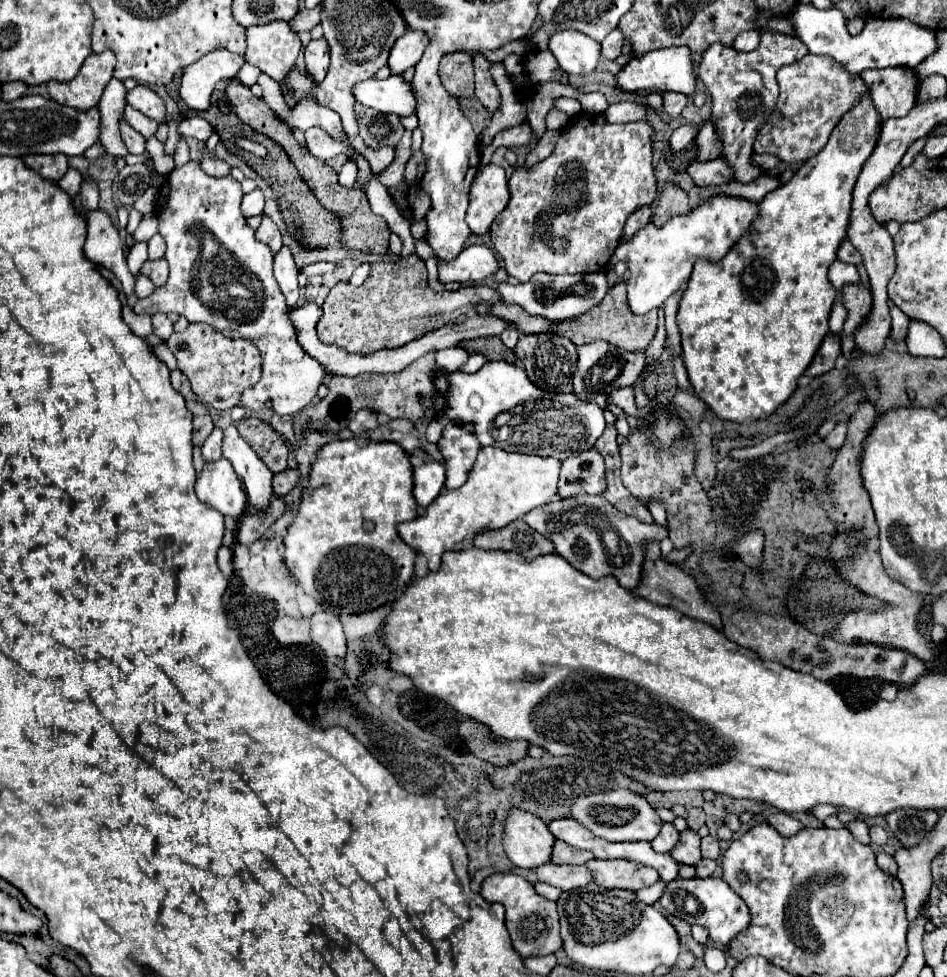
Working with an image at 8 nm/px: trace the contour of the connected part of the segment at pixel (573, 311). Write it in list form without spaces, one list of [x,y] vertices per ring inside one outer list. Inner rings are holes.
[[[592,272],[592,274],[536,274],[532,276],[526,284],[510,286],[510,284],[498,284],[496,290],[502,294],[502,300],[506,304],[520,304],[526,308],[530,314],[548,318],[552,322],[560,322],[566,318],[576,318],[580,314],[586,314],[590,308],[602,302],[602,298],[608,292],[608,282],[606,282],[606,272]]]

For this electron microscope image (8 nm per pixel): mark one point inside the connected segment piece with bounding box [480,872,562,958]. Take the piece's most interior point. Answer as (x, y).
(532, 920)

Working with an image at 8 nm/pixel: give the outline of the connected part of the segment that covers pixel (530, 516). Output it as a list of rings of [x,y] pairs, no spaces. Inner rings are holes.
[[[590,494],[550,502],[544,508],[528,512],[524,516],[524,522],[542,536],[550,538],[554,544],[554,552],[566,558],[574,568],[588,574],[590,578],[612,574],[626,590],[638,586],[646,542],[664,540],[668,536],[668,530],[664,526],[644,524],[638,518],[616,510],[608,500],[604,500],[604,496]]]

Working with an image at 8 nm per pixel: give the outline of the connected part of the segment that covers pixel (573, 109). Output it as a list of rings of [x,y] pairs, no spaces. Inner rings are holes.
[[[560,98],[556,102],[556,108],[560,108],[562,112],[566,112],[568,116],[574,116],[574,114],[578,114],[582,110],[582,104],[576,98]]]

